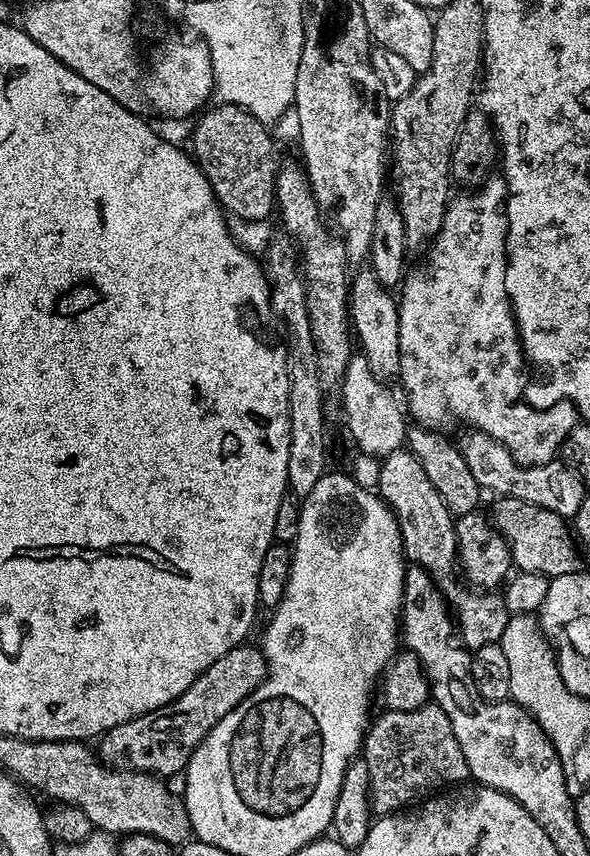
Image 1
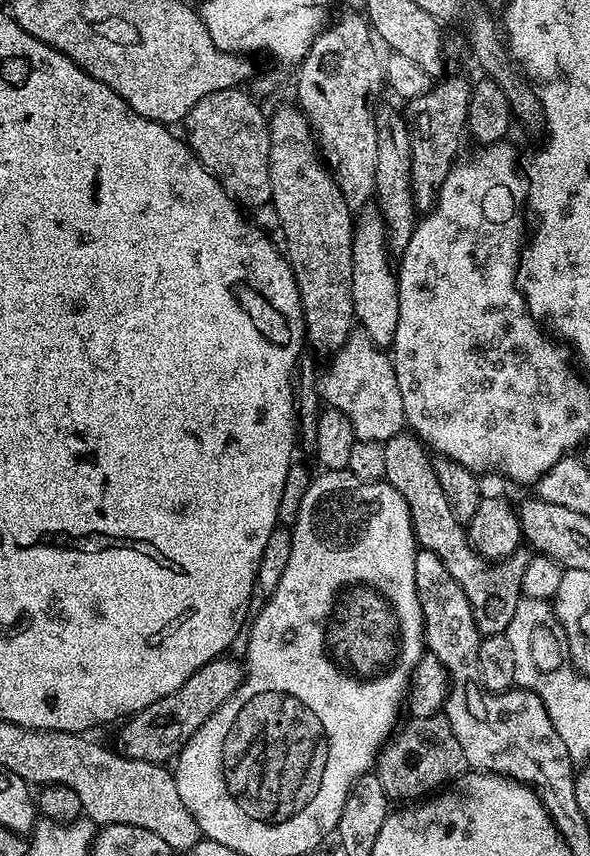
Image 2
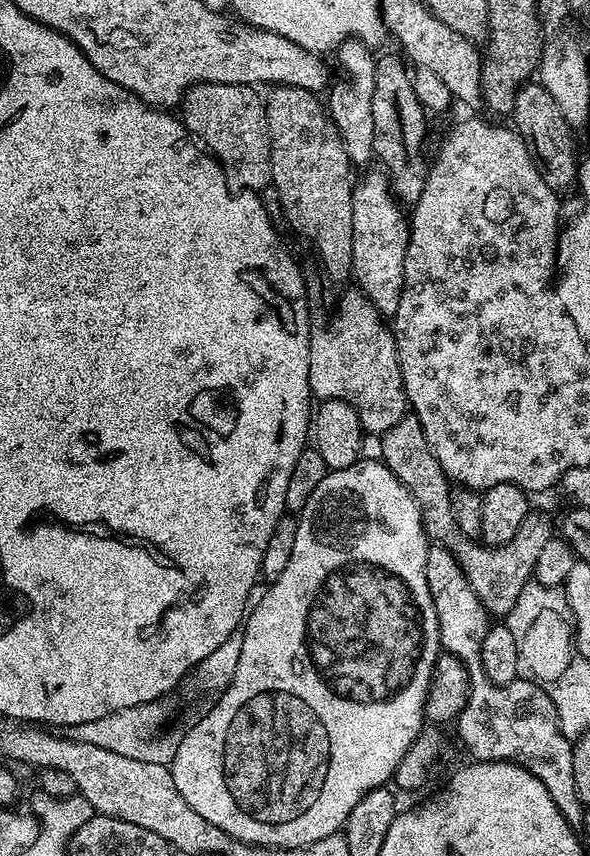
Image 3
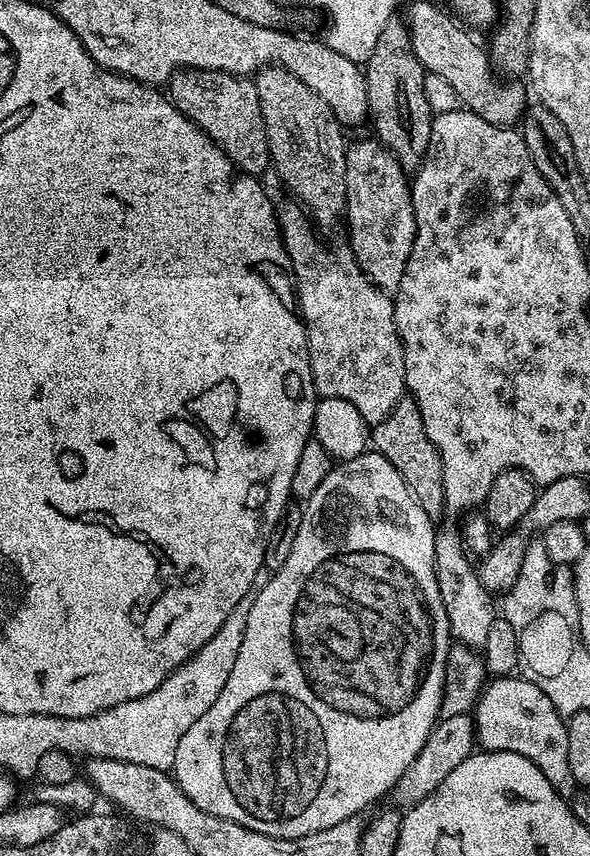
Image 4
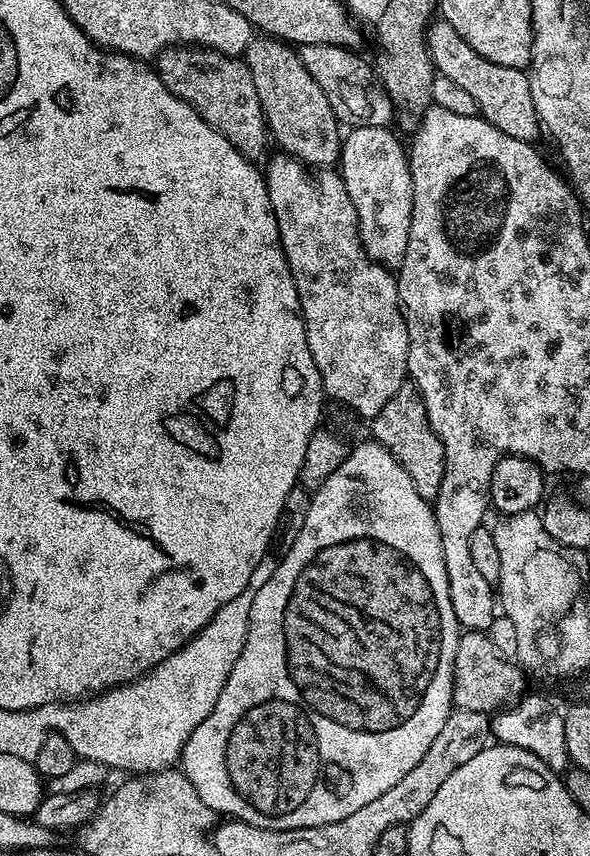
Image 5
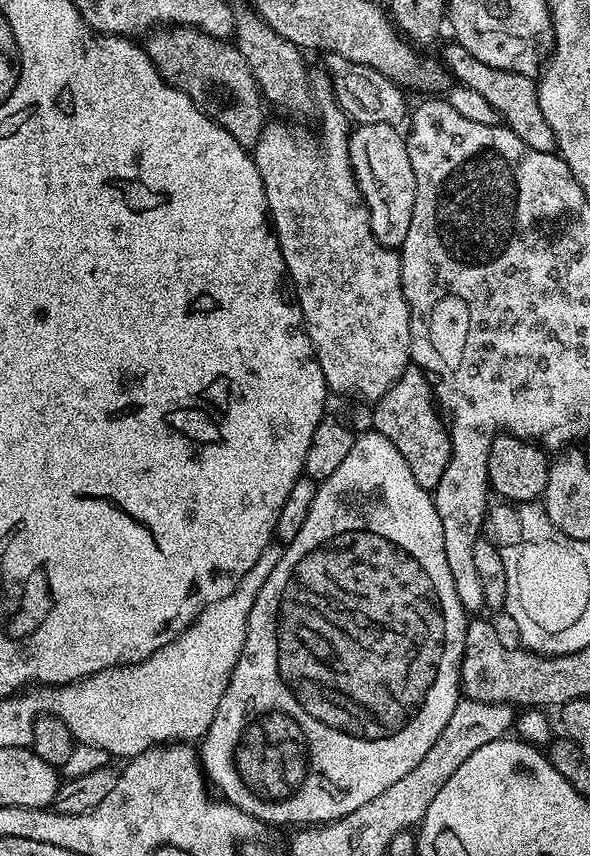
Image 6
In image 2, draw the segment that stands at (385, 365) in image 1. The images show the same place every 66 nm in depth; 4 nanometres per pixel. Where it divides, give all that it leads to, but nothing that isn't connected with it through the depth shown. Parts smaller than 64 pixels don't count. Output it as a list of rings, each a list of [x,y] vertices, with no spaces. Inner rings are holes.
[[[361,211],[354,224],[352,301],[356,311],[355,321],[364,335],[369,336],[379,348],[387,349],[394,338],[394,330],[398,330],[398,282],[394,260],[388,251],[384,219],[379,211],[368,211]]]

